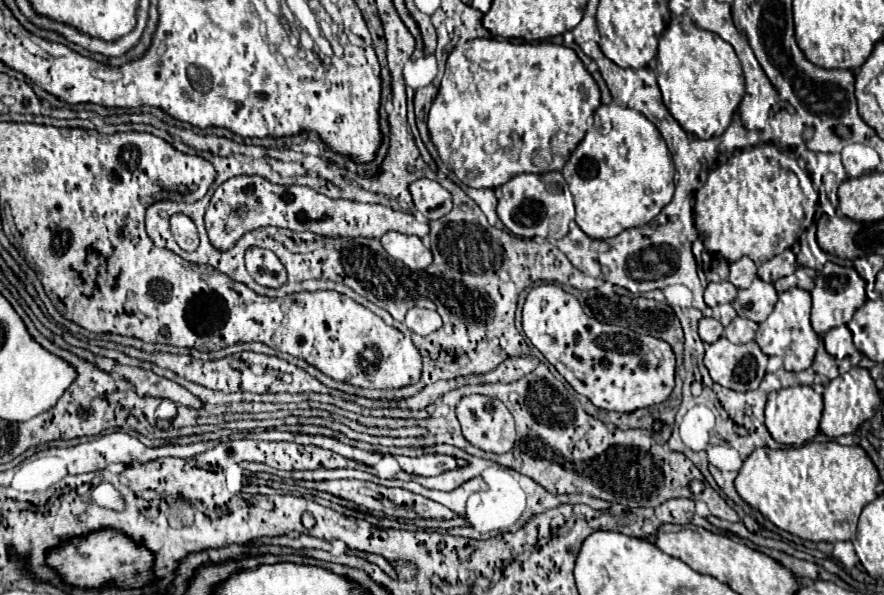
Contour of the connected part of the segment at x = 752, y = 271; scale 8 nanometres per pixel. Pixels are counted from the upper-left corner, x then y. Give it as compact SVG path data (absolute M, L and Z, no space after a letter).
M748 256L730 264L730 282L736 288L748 288L754 278L756 278L756 264Z

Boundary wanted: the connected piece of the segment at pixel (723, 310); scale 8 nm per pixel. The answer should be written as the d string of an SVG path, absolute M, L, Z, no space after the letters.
M732 303L718 304L711 309L713 311L713 318L718 320L718 322L722 322L722 326L728 326L737 316Z

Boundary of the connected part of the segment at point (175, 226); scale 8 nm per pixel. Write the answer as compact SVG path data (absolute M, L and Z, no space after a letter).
M184 214L172 216L170 226L172 226L174 240L178 242L178 246L182 250L194 252L198 248L198 230L196 230L196 224L192 220L188 220L188 216L184 216Z

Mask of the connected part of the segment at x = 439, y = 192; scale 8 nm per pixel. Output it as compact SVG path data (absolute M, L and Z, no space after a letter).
M422 178L412 182L410 194L414 198L414 204L418 212L430 214L428 220L438 220L446 216L452 210L452 196L446 188L442 188L438 182Z

